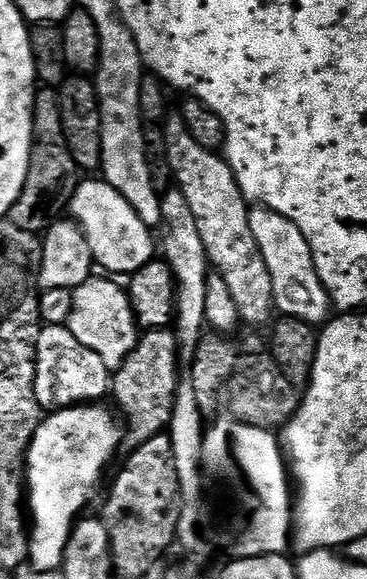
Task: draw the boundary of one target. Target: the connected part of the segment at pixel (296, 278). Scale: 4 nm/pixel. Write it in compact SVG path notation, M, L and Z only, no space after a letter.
M262 206L250 209L249 227L253 230L253 238L257 238L257 246L261 250L261 258L265 258L265 266L269 266L269 278L273 278L276 309L283 312L284 317L312 326L327 324L333 305L315 269L313 254L309 250L305 234L301 234L301 230L297 230L297 226L289 222L289 218Z

